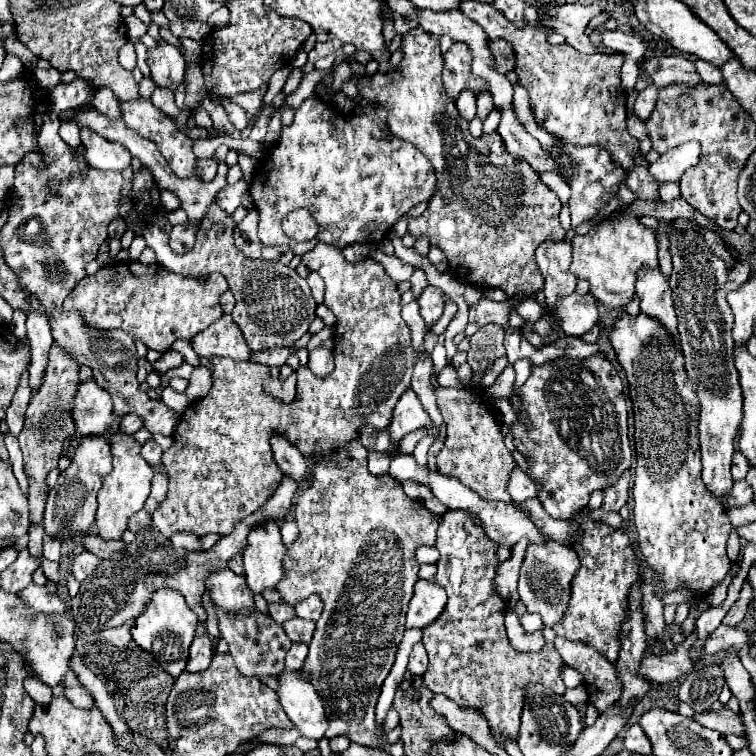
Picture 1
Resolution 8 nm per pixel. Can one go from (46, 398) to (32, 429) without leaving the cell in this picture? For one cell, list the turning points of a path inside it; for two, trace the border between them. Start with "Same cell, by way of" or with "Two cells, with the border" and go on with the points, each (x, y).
Same cell, by way of (37, 413)

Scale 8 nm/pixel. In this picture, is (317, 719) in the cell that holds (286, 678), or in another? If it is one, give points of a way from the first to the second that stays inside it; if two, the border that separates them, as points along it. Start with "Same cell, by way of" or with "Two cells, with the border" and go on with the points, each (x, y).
Same cell, by way of (303, 700)

